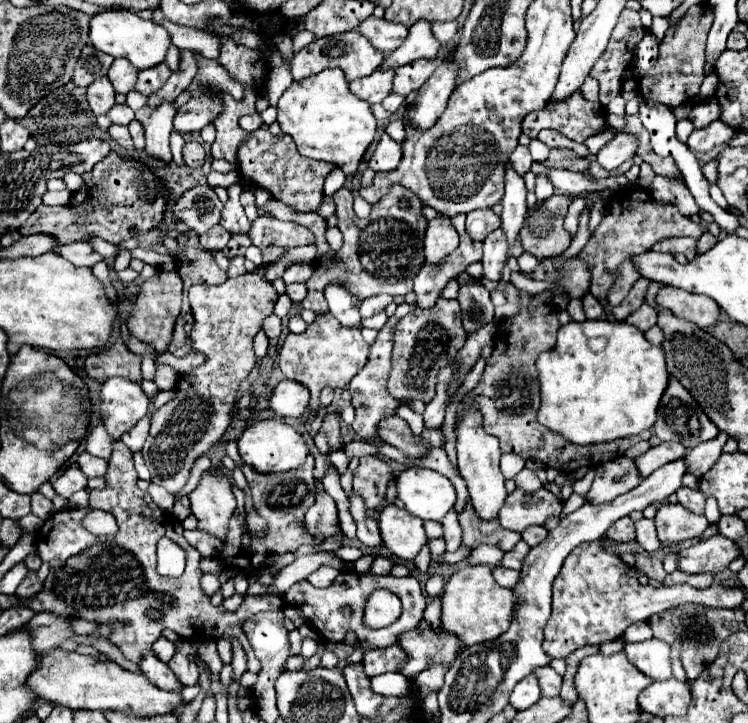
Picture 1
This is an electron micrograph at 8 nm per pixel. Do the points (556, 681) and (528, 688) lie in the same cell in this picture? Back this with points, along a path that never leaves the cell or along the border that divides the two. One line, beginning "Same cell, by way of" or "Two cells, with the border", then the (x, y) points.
Two cells, with the border (535, 673), (539, 680), (539, 685), (541, 688), (541, 697)

